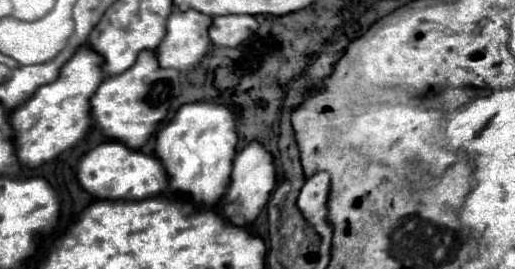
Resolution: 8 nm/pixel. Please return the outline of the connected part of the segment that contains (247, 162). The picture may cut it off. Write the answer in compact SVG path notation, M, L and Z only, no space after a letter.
M250 142L236 158L234 158L234 170L232 170L232 182L224 194L222 200L222 208L220 212L232 222L232 224L252 224L260 210L264 208L264 204L270 198L270 192L276 188L276 164L274 164L274 156L260 144L260 142Z

